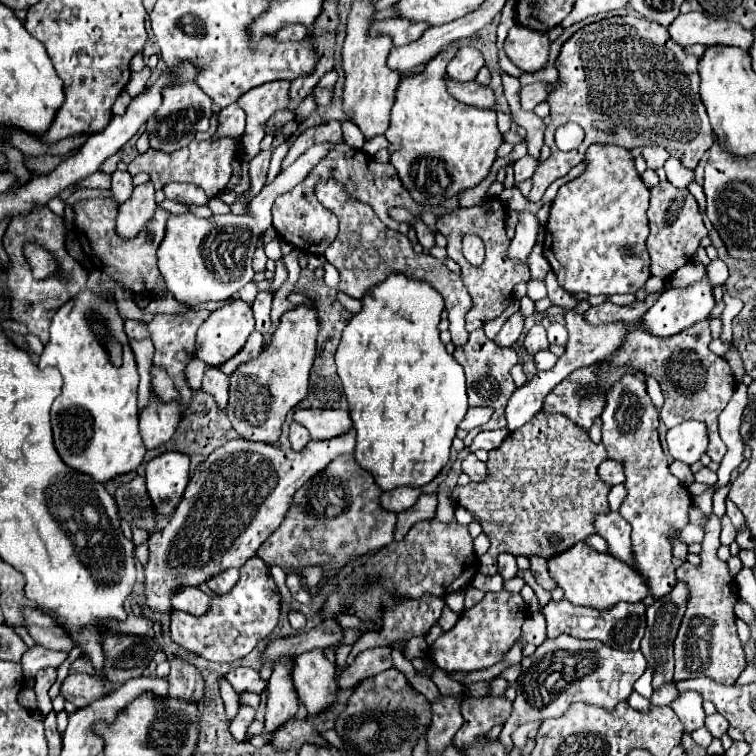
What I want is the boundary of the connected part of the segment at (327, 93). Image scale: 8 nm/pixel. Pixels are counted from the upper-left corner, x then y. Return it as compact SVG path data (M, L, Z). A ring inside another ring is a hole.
M315 86L313 88L313 96L315 96L317 106L327 106L333 100L333 88L319 88L319 86Z

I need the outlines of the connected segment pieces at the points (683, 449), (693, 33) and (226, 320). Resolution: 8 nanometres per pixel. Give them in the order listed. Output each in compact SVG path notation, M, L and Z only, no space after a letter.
M697 420L683 422L671 430L667 430L667 450L669 454L685 464L697 462L707 448L707 428Z
M701 12L679 14L675 22L669 26L671 38L681 44L703 44L703 46L737 46L749 52L755 36L751 30L745 30L737 22L727 20L711 20Z
M235 300L231 304L225 304L223 308L211 312L209 318L201 324L201 328L197 332L197 338L195 338L195 356L199 360L203 360L207 366L225 364L229 358L233 358L243 348L249 334L253 332L253 326L255 326L253 310L247 302Z

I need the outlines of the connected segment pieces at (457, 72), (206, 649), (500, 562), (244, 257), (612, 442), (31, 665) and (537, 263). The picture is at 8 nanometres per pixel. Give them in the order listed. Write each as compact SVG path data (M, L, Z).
M463 46L457 52L457 56L449 62L447 74L457 82L471 82L471 80L475 80L477 72L483 68L483 64L485 64L485 60L477 48Z
M251 558L241 568L241 578L227 596L211 596L211 608L203 616L175 610L171 614L169 636L175 644L211 662L235 662L247 656L261 638L269 636L279 622L281 594L263 560Z
M499 554L497 556L497 568L499 568L499 574L505 580L513 578L517 574L517 570L519 570L517 562L515 562L515 556L511 556L511 554Z
M313 144L303 156L299 156L289 168L281 170L273 182L265 184L263 190L249 202L247 214L235 216L211 216L211 218L197 218L191 212L185 214L171 214L165 228L165 238L157 250L159 256L159 272L167 282L167 290L173 292L175 300L187 306L199 306L205 302L225 300L235 296L251 278L253 278L253 252L257 248L255 236L265 232L271 226L271 204L279 194L289 192L305 176L329 154L331 144Z
M625 374L607 388L603 420L603 444L607 446L609 458L619 460L625 468L627 498L619 508L619 514L631 524L631 550L635 570L647 580L653 598L667 596L677 584L675 566L671 564L671 540L667 532L671 528L683 528L689 518L687 510L691 496L687 488L669 472L667 458L659 444L657 426L659 410L651 402L645 380L635 374Z
M35 646L35 648L29 648L23 658L21 658L21 666L23 666L23 674L25 678L31 678L35 676L41 668L47 668L47 666L61 666L65 660L67 660L69 654L67 652L55 652L55 650L47 650L43 646Z
M536 244L535 248L531 250L529 258L527 258L527 264L529 264L529 270L531 270L531 278L533 280L545 280L547 272L551 270L547 258L543 256L543 246Z

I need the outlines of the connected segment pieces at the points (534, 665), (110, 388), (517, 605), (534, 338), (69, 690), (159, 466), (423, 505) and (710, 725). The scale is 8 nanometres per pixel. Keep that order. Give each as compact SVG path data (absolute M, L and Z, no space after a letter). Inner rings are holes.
M557 636L545 640L533 656L521 660L521 676L517 678L517 698L513 702L513 712L503 726L499 736L501 744L511 752L513 740L511 732L529 720L559 718L573 702L589 702L601 708L615 708L619 700L627 700L635 680L645 672L647 662L643 654L615 650L607 644L595 640L575 640L573 636Z
M89 290L59 308L51 322L51 338L39 358L39 368L55 366L63 376L61 394L51 408L53 442L61 460L91 476L99 484L133 472L145 458L145 448L139 436L137 420L137 364L123 332L123 318L117 312L115 300L99 298ZM89 316L101 318L109 332L123 344L123 366L115 368L107 360L107 350L93 336Z
M507 590L487 592L485 598L473 608L465 610L453 630L441 634L429 648L429 658L435 666L445 672L473 672L485 670L505 658L521 634L521 626L527 618L527 608L521 594L511 594Z
M541 324L533 326L527 336L525 336L525 342L523 342L523 348L529 352L529 354L537 354L539 350L547 350L549 348L549 340L547 340L547 334L545 334L545 328Z
M69 674L61 686L61 694L65 696L65 700L73 702L77 708L91 704L93 700L109 694L111 690L111 682L89 674Z
M165 452L147 464L145 484L157 516L167 516L177 508L187 482L189 482L187 454Z
M421 494L415 506L407 508L405 512L397 514L397 526L395 526L395 540L403 540L403 536L409 532L409 528L417 522L431 520L435 516L437 508L437 496L435 494Z
M713 714L713 716L707 716L705 718L705 728L711 732L713 738L721 738L725 732L727 732L727 720L719 714Z

